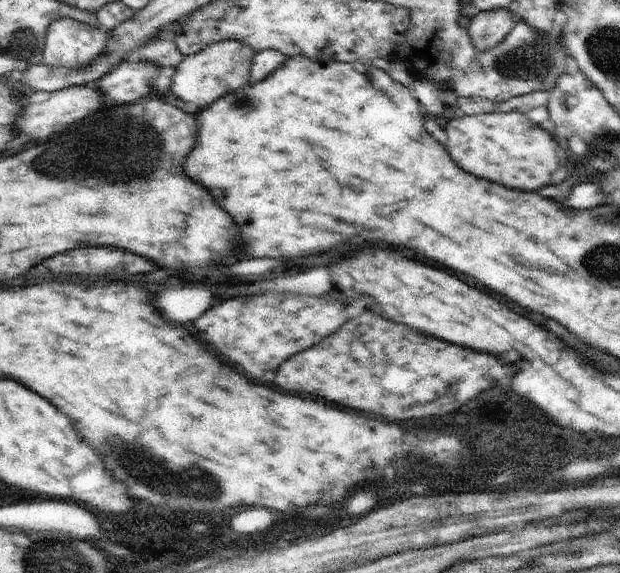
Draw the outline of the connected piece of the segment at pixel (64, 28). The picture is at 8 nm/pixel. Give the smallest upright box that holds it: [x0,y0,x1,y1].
[41,19,110,67]

